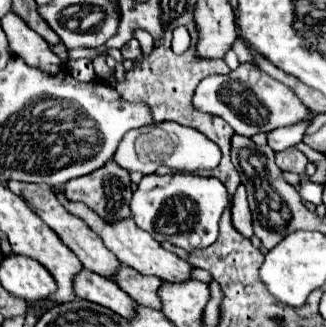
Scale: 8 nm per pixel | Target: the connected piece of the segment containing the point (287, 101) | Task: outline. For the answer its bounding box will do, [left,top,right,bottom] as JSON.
[194,62,308,136]

